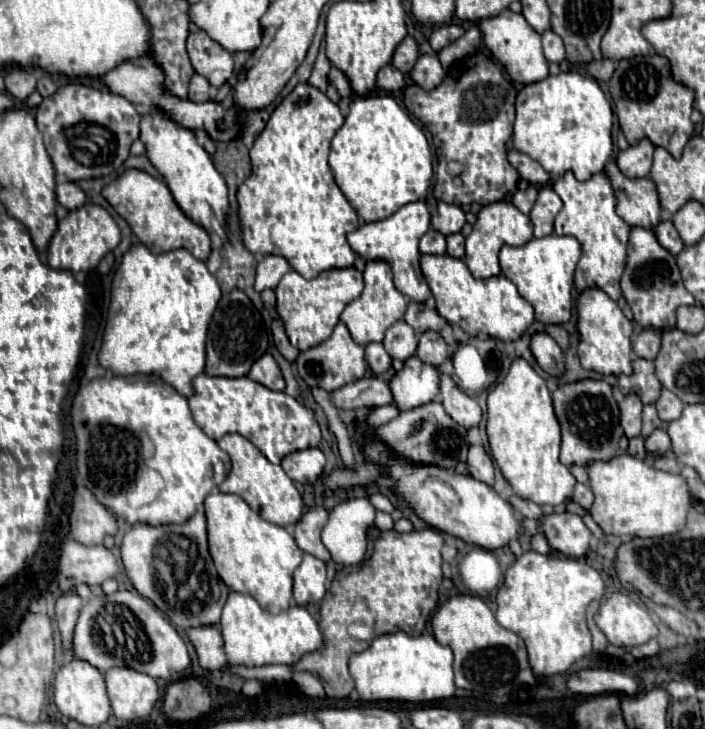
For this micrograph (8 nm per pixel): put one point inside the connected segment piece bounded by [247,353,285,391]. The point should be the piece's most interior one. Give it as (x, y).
(265, 371)

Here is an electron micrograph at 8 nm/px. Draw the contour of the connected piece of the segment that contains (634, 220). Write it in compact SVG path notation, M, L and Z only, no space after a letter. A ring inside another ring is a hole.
M613 161L607 165L605 171L615 189L617 213L621 215L621 219L625 219L625 223L629 223L631 227L655 229L663 221L663 209L655 183L649 177L625 177Z

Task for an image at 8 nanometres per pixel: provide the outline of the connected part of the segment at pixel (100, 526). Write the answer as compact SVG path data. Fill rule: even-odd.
M87 487L75 489L69 523L71 535L85 545L101 545L105 535L117 535L119 531L113 511L109 511L103 503L97 503Z

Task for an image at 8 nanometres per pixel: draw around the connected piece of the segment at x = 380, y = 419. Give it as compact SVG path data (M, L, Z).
M385 405L385 407L377 407L377 409L369 409L367 411L367 423L371 427L379 427L379 425L389 423L397 415L399 415L399 409L395 405Z

